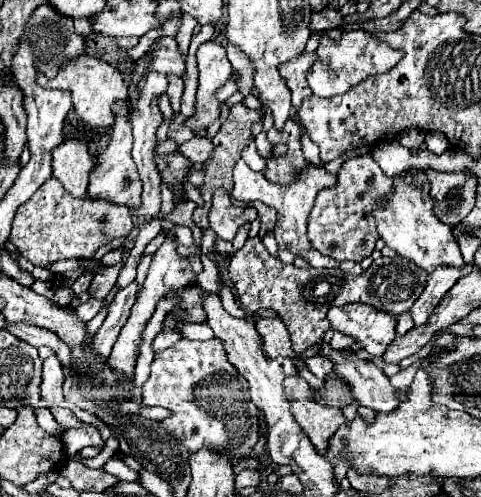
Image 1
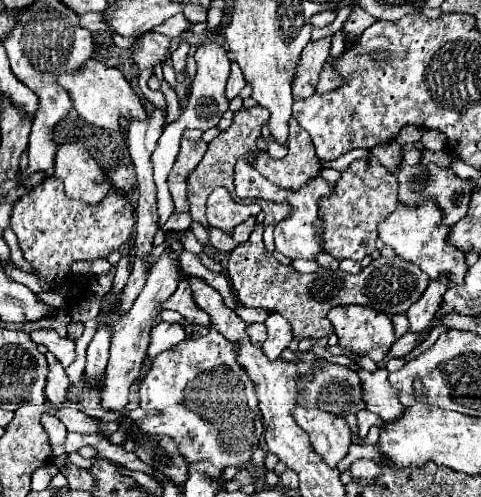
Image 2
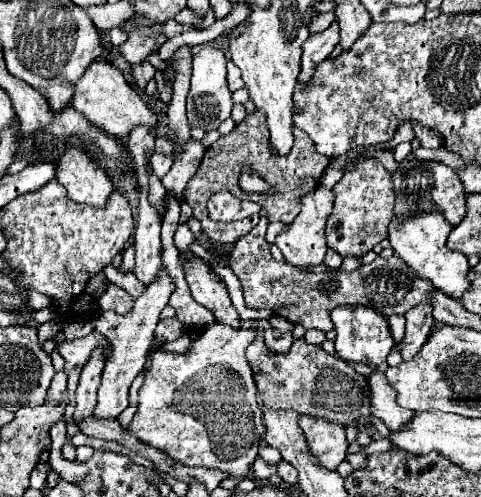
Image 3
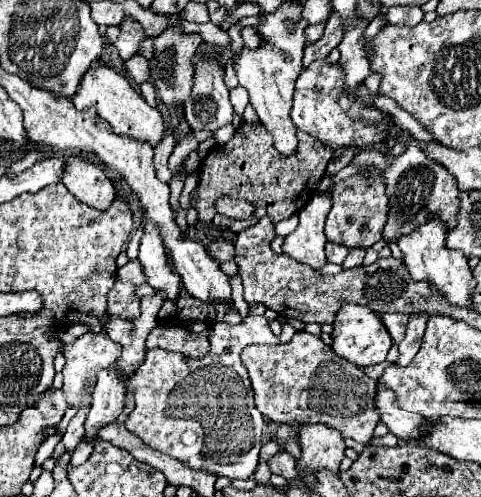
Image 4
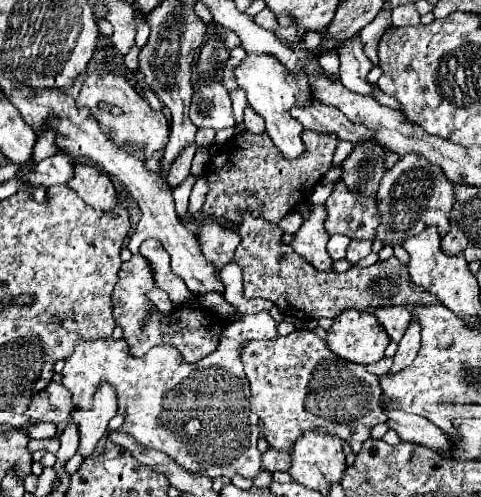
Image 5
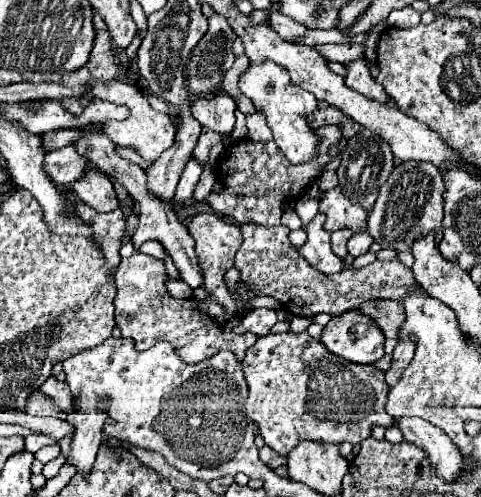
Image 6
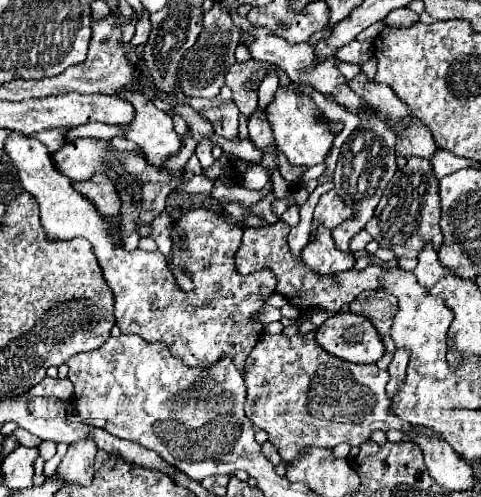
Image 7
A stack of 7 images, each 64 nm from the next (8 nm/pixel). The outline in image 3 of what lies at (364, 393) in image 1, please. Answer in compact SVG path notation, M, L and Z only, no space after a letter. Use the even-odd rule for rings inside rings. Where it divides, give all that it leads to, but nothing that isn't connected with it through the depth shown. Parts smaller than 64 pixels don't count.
M374 372L366 380L370 388L370 412L378 416L390 430L402 430L412 420L414 412L396 404L396 390L388 384L382 372Z

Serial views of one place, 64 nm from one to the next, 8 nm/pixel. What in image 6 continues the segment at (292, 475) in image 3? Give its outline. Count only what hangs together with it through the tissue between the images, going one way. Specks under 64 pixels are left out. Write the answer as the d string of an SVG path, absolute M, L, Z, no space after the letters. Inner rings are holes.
M264 446L260 450L260 460L264 464L268 464L268 468L272 468L272 470L276 470L278 466L286 466L286 456L280 456L280 454L272 452L272 448L268 448L268 446Z

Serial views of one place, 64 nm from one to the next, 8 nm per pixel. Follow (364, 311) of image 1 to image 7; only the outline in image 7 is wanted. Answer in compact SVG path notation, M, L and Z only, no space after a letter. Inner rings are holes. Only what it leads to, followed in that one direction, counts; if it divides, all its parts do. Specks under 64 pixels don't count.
M352 312L330 316L318 328L316 340L326 352L356 364L372 364L384 356L382 338L372 322Z

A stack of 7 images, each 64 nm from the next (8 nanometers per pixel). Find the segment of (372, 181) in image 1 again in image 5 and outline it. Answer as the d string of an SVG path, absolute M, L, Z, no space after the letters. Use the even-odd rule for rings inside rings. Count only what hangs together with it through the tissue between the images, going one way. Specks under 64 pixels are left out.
M340 180L326 200L326 232L344 234L352 240L374 240L380 224L378 196L364 196L348 190Z

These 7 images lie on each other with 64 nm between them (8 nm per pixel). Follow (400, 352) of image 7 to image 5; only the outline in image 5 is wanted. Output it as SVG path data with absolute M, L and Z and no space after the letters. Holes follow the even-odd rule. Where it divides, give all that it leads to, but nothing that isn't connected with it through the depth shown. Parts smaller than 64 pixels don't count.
M412 322L404 334L404 338L398 342L398 352L394 356L394 364L392 364L392 370L390 374L406 368L412 364L412 360L416 358L418 354L418 348L420 348L420 324Z

